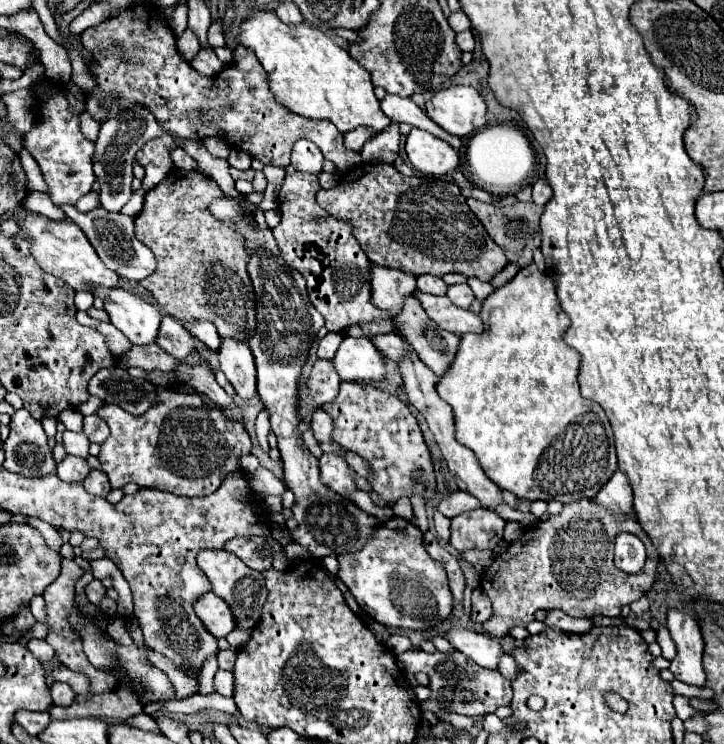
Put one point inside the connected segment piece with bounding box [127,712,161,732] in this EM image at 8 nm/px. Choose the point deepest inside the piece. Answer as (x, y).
(145, 722)

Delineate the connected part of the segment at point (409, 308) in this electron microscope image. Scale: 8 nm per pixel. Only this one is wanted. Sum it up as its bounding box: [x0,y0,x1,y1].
[395,294,461,376]

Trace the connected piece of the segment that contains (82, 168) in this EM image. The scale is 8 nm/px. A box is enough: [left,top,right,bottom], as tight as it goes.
[25,84,95,206]

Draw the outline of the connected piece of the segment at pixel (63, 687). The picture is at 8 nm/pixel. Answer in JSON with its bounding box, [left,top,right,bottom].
[49,682,75,706]

